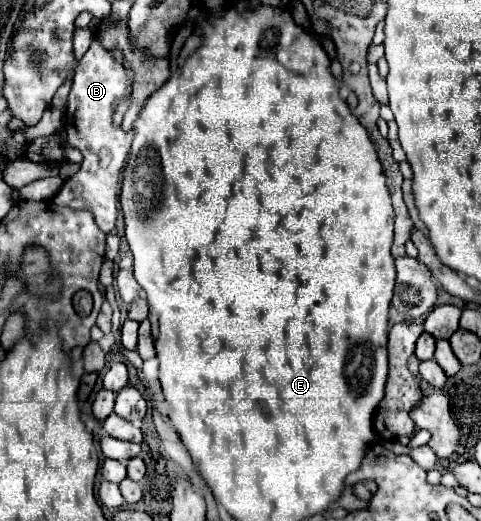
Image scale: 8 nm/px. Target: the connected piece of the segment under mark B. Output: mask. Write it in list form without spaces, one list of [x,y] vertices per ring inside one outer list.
[[[94,38],[88,52],[76,66],[74,84],[68,96],[64,112],[64,128],[68,134],[68,144],[84,154],[80,170],[64,182],[60,192],[52,198],[56,206],[68,206],[74,210],[88,210],[94,214],[96,224],[102,232],[110,232],[116,222],[116,210],[120,200],[120,174],[126,164],[130,144],[134,140],[134,130],[124,132],[122,126],[114,126],[112,114],[114,104],[126,96],[130,80],[126,70],[112,58],[112,54],[102,48]]]

